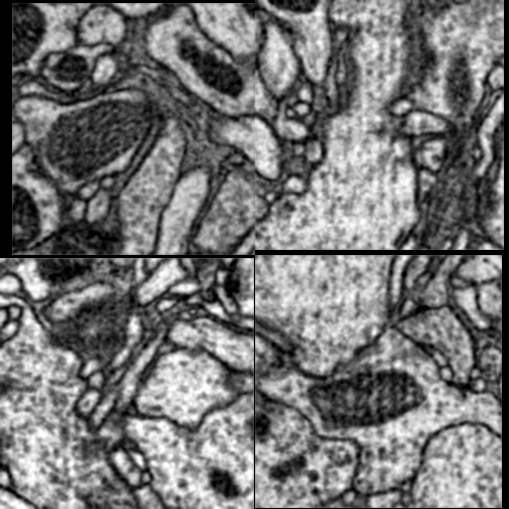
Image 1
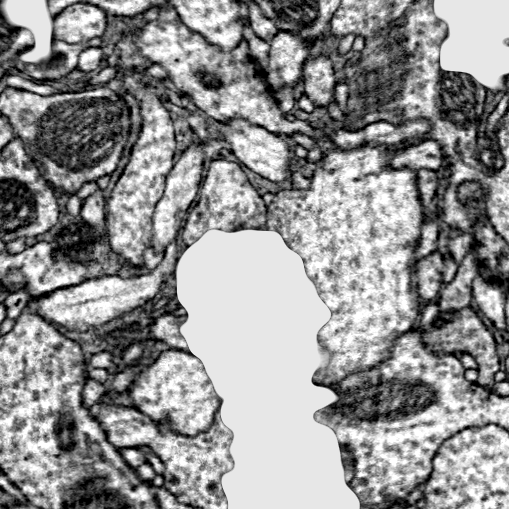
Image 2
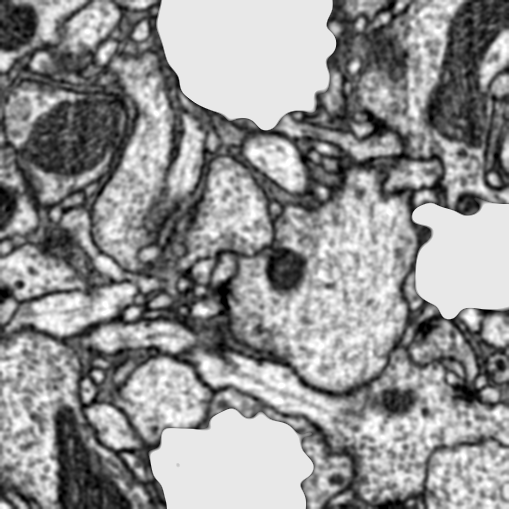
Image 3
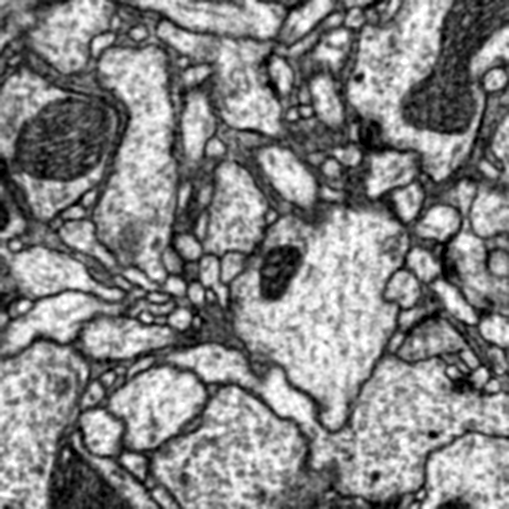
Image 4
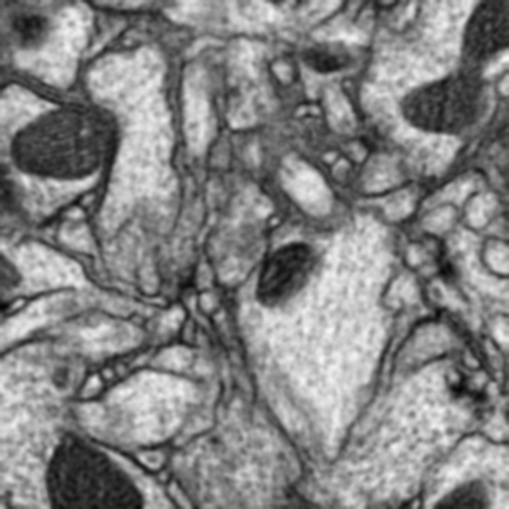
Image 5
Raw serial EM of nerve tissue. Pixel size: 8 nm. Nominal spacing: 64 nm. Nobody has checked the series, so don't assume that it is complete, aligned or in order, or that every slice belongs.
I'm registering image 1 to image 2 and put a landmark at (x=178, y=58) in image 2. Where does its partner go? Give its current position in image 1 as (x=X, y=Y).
(x=194, y=59)

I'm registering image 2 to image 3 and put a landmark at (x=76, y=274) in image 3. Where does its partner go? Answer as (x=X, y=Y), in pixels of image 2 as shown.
(x=88, y=268)

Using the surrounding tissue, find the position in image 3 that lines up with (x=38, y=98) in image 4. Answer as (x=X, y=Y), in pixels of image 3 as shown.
(x=47, y=101)

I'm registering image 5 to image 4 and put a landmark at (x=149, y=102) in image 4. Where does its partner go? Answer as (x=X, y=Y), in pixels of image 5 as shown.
(x=145, y=108)

